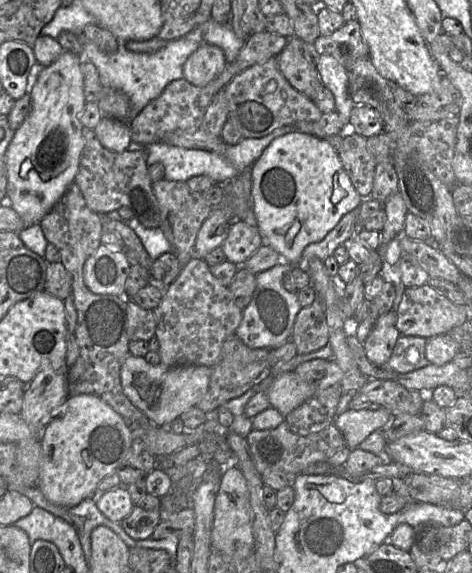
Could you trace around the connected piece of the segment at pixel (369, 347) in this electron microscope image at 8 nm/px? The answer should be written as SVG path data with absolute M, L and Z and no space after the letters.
M390 310L381 314L366 340L363 347L368 360L377 365L387 365L394 346L401 336L396 327L397 313Z

